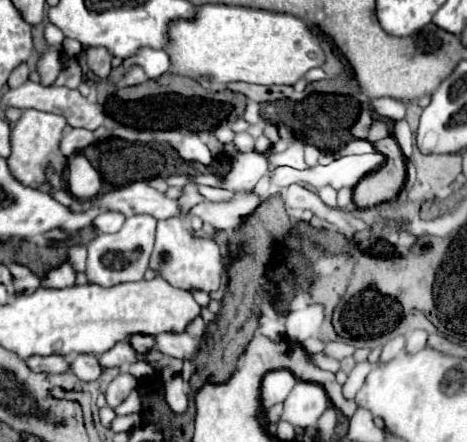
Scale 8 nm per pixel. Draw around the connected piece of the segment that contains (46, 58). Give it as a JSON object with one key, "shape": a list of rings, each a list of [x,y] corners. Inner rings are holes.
{"shape":[[[49,48],[41,56],[37,68],[39,68],[39,74],[41,74],[41,82],[43,84],[53,84],[57,74],[59,74],[59,50],[57,48]]]}

